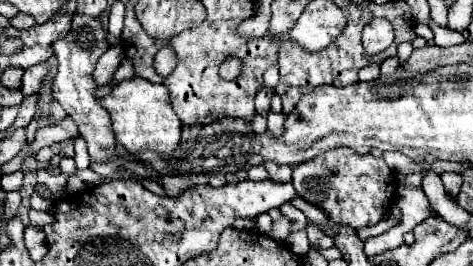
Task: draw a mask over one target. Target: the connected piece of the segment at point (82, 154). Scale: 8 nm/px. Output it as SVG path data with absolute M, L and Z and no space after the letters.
M78 135L78 137L74 139L74 147L76 147L76 157L74 157L74 161L76 161L78 169L80 169L80 171L82 171L82 169L88 169L88 165L90 165L90 155L88 155L88 147L86 147L86 141L84 141L82 135Z

